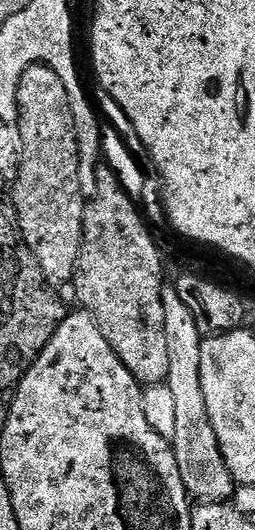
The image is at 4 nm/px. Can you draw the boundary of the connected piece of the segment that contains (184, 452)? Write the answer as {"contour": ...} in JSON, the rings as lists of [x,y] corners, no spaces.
{"contour":[[[172,285],[165,286],[162,309],[166,309],[166,349],[170,352],[170,373],[166,382],[171,395],[174,396],[176,409],[176,428],[170,442],[174,457],[178,461],[178,473],[182,473],[182,485],[193,500],[200,503],[224,503],[232,498],[238,484],[232,478],[230,469],[222,457],[218,437],[206,413],[206,397],[202,397],[202,336],[196,324],[198,317],[190,313],[190,309],[186,309],[182,297],[178,297],[176,288]]]}

